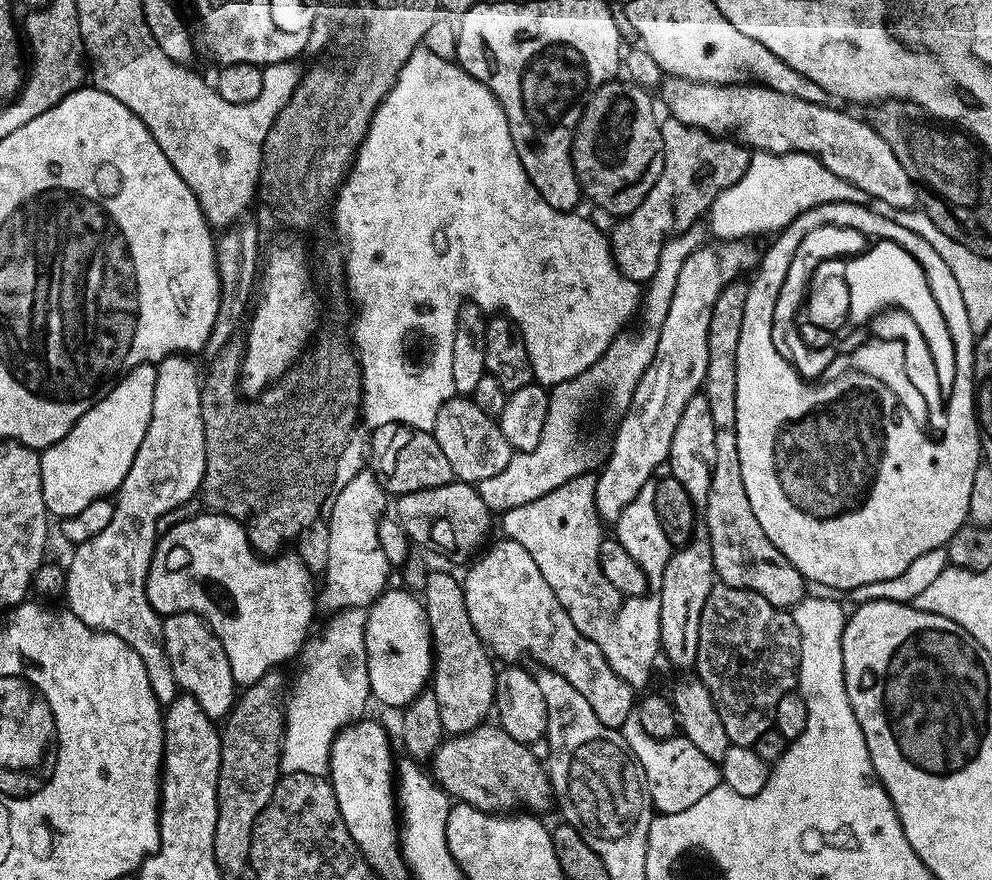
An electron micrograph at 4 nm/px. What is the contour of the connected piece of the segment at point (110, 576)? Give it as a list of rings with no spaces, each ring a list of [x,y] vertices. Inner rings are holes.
[[[173,354],[156,364],[154,382],[154,410],[150,414],[150,426],[146,426],[146,438],[134,454],[134,462],[122,482],[119,492],[114,496],[114,518],[99,534],[94,534],[86,542],[75,545],[72,561],[66,564],[66,607],[86,626],[97,628],[100,632],[109,632],[122,642],[126,642],[142,658],[146,674],[150,677],[150,686],[162,706],[174,702],[178,695],[174,672],[170,670],[170,658],[166,658],[164,649],[164,625],[162,617],[150,606],[146,598],[146,574],[150,570],[152,552],[156,549],[158,525],[162,514],[175,508],[183,508],[200,491],[206,470],[206,434],[202,426],[202,402],[200,385],[202,372],[196,369],[195,359],[184,354]]]

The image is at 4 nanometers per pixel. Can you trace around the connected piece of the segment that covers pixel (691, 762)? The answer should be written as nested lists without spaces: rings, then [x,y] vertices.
[[[629,718],[624,723],[622,731],[630,750],[636,755],[637,762],[640,763],[640,769],[644,771],[644,782],[648,798],[651,807],[657,813],[690,810],[690,806],[694,806],[694,802],[698,802],[698,798],[706,798],[706,794],[710,794],[710,790],[721,787],[722,777],[717,761],[706,758],[706,754],[702,754],[702,750],[697,750],[694,747],[694,742],[683,738],[670,740],[650,738],[650,734],[646,734],[646,730],[642,730],[642,722],[638,722],[635,718]]]

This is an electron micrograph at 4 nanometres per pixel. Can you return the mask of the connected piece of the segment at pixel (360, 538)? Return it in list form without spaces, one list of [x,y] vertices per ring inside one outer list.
[[[372,470],[356,474],[331,499],[326,514],[326,582],[325,588],[317,591],[317,609],[321,613],[331,614],[342,608],[367,609],[389,587],[390,566],[378,542],[378,526],[382,519],[380,511],[384,508],[384,499],[384,487]]]

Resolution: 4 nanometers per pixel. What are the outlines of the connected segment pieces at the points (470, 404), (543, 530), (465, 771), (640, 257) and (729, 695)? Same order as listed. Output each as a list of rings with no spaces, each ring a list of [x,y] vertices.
[[[452,395],[442,406],[436,424],[431,433],[435,436],[438,446],[442,446],[442,454],[450,461],[450,470],[457,481],[479,486],[486,478],[494,478],[494,474],[502,474],[510,462],[514,449],[502,434],[499,423],[493,417],[482,414],[478,406],[467,396]]]
[[[590,472],[575,476],[548,496],[534,498],[526,506],[503,513],[502,520],[503,535],[529,551],[542,578],[549,582],[566,614],[570,614],[570,622],[602,650],[614,674],[640,690],[651,678],[656,656],[658,660],[662,652],[660,598],[656,594],[645,595],[643,600],[624,596],[606,582],[600,571],[601,542],[606,534],[596,508],[596,476]]]
[[[485,722],[472,728],[461,736],[448,736],[440,741],[440,745],[432,754],[430,761],[430,775],[453,801],[469,804],[483,812],[493,814],[508,814],[513,811],[515,804],[521,804],[521,809],[532,814],[544,814],[544,811],[554,804],[552,783],[548,781],[545,765],[535,756],[533,749],[522,742],[514,742],[506,730],[502,730],[495,723]]]
[[[668,118],[660,125],[664,161],[662,174],[658,182],[642,198],[642,206],[630,215],[617,219],[610,231],[610,249],[612,261],[623,276],[637,282],[652,279],[654,270],[658,270],[658,258],[662,254],[666,241],[681,236],[697,223],[699,218],[707,217],[714,198],[722,190],[734,186],[746,166],[750,152],[745,145],[732,138],[711,136],[698,128],[687,128],[677,120]]]
[[[719,582],[713,585],[710,596],[707,598],[702,610],[702,622],[699,623],[698,654],[696,655],[694,672],[706,686],[706,690],[710,690],[710,698],[714,698],[714,706],[718,710],[718,718],[722,718],[722,726],[728,735],[729,745],[737,744],[738,746],[746,746],[747,748],[753,747],[758,742],[758,738],[762,738],[762,734],[766,734],[766,730],[773,728],[779,700],[786,693],[793,691],[797,687],[798,677],[800,675],[800,658],[800,631],[793,620],[792,614],[787,609],[774,606],[756,591],[742,590],[741,588],[726,586]]]

